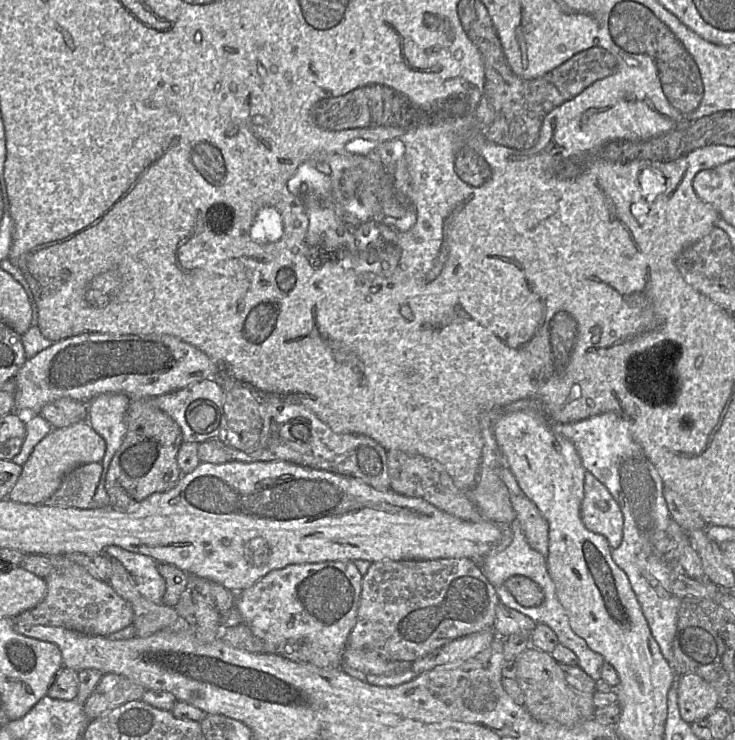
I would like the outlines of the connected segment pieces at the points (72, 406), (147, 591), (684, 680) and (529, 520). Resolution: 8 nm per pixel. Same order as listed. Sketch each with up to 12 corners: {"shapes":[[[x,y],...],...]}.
{"shapes":[[[60,398],[39,411],[55,429],[88,421],[88,402]],[[116,545],[105,548],[131,575],[138,592],[162,604],[158,562]],[[696,674],[680,676],[680,715],[689,724],[719,706],[716,689]],[[524,493],[510,501],[529,545],[547,558],[547,520]]]}

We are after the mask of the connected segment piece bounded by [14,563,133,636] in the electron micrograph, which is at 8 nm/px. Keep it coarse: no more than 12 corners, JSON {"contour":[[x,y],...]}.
{"contour":[[74,563],[17,622],[109,636],[131,605]]}

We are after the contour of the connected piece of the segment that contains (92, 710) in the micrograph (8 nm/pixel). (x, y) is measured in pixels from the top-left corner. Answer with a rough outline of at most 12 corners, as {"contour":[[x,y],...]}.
{"contour":[[104,674],[84,704],[88,721],[146,689],[125,676]]}

